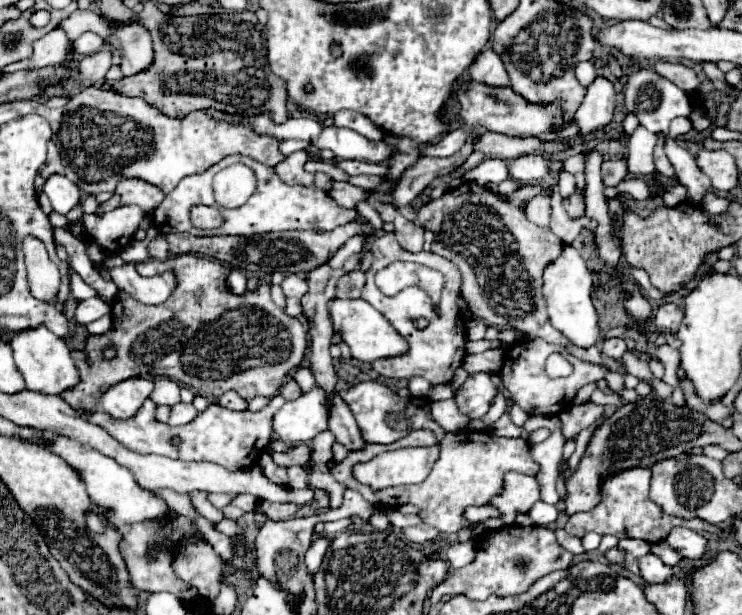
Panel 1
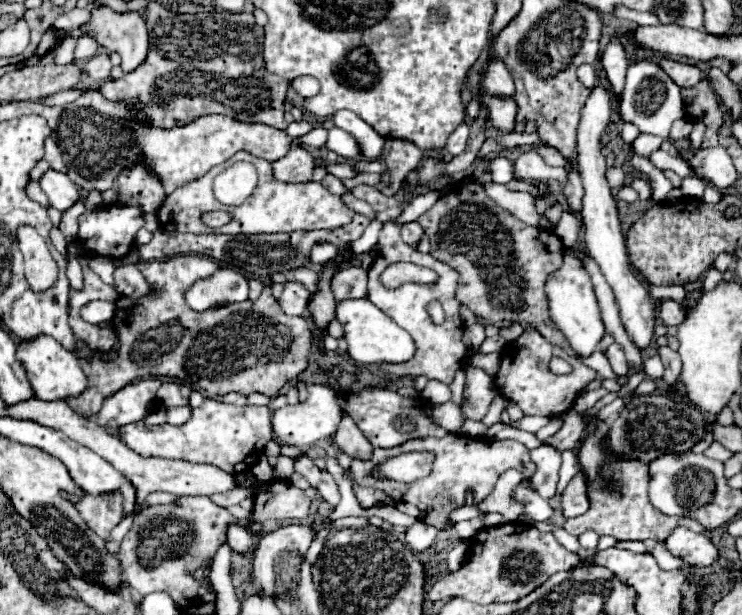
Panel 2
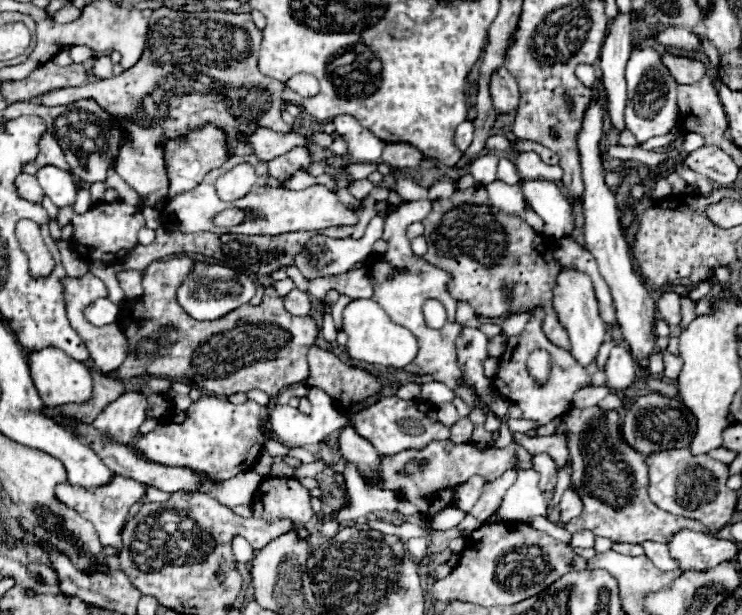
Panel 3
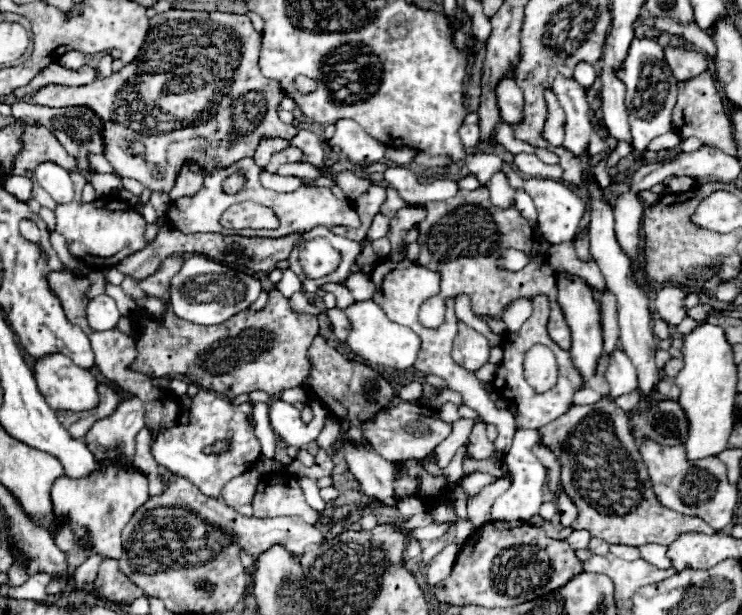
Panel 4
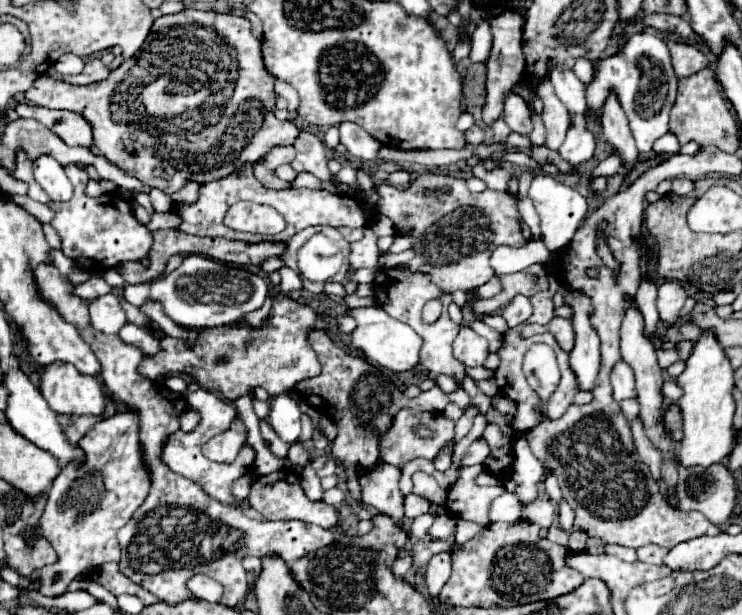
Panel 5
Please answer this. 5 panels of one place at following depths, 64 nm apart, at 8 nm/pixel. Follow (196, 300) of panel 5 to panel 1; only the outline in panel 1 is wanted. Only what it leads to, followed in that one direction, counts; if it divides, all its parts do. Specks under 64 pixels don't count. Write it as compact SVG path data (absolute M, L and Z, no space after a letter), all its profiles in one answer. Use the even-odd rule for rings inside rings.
M232 270L228 276L228 284L234 294L242 294L246 290L246 282L248 282L248 278L240 270Z

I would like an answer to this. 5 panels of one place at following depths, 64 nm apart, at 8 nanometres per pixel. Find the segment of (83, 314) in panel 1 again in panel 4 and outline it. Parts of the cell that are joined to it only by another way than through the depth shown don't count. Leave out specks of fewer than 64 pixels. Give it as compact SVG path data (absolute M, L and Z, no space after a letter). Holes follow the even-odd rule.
M102 294L102 296L96 296L90 300L90 304L86 308L86 318L94 330L108 330L120 322L122 314L120 314L116 302Z

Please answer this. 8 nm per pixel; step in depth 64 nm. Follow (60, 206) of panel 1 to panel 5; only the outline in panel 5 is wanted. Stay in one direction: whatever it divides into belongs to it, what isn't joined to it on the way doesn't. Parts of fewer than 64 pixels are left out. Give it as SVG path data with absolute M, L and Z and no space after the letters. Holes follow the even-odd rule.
M40 156L34 164L34 178L46 190L54 202L68 202L74 194L74 188L64 172L64 168L50 156Z

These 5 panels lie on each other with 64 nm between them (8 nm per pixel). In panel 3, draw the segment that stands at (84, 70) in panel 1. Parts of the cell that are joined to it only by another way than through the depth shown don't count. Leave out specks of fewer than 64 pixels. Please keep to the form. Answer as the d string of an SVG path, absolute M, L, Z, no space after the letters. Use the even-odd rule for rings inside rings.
M110 56L96 58L96 62L92 64L92 76L100 78L100 80L112 76L112 60L110 60Z

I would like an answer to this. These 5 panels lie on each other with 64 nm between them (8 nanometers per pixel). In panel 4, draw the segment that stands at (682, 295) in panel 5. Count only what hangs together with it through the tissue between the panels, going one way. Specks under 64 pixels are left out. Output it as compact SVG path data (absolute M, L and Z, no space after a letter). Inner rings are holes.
M662 288L658 292L658 318L670 326L678 326L684 318L684 298L680 288Z

